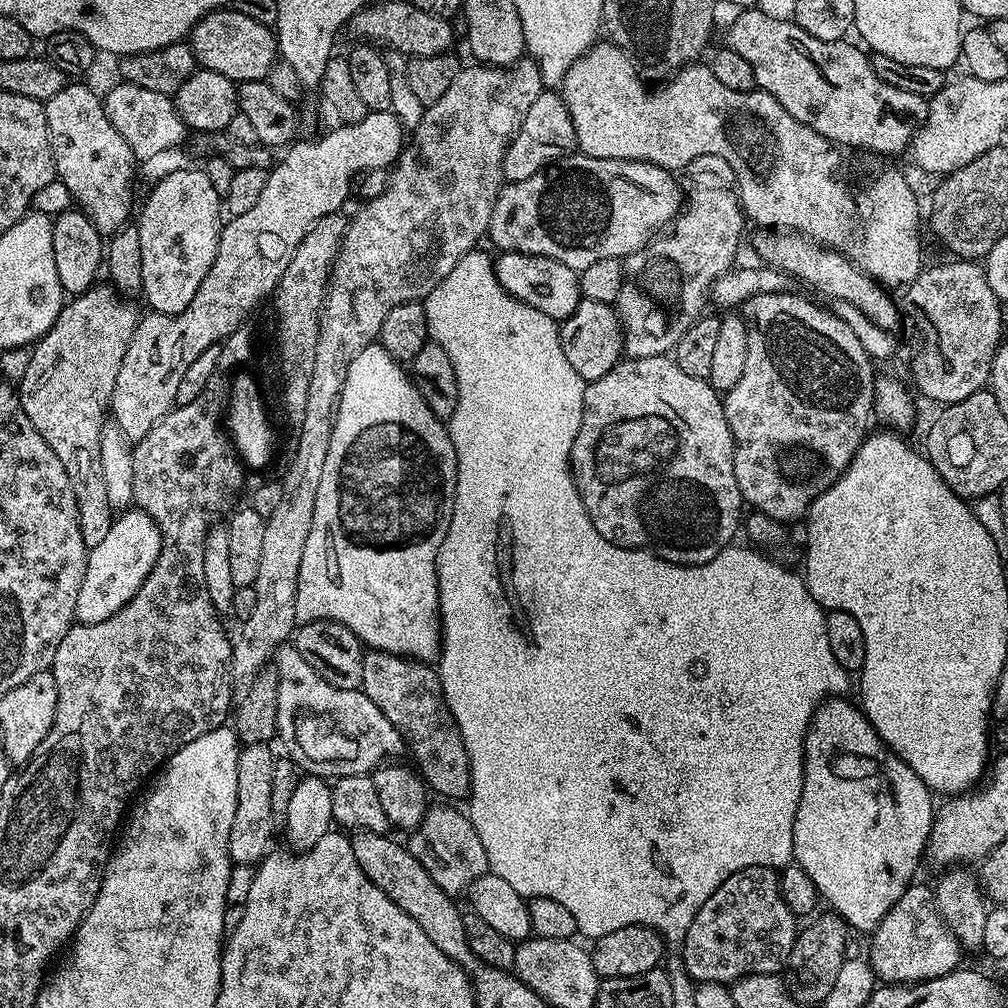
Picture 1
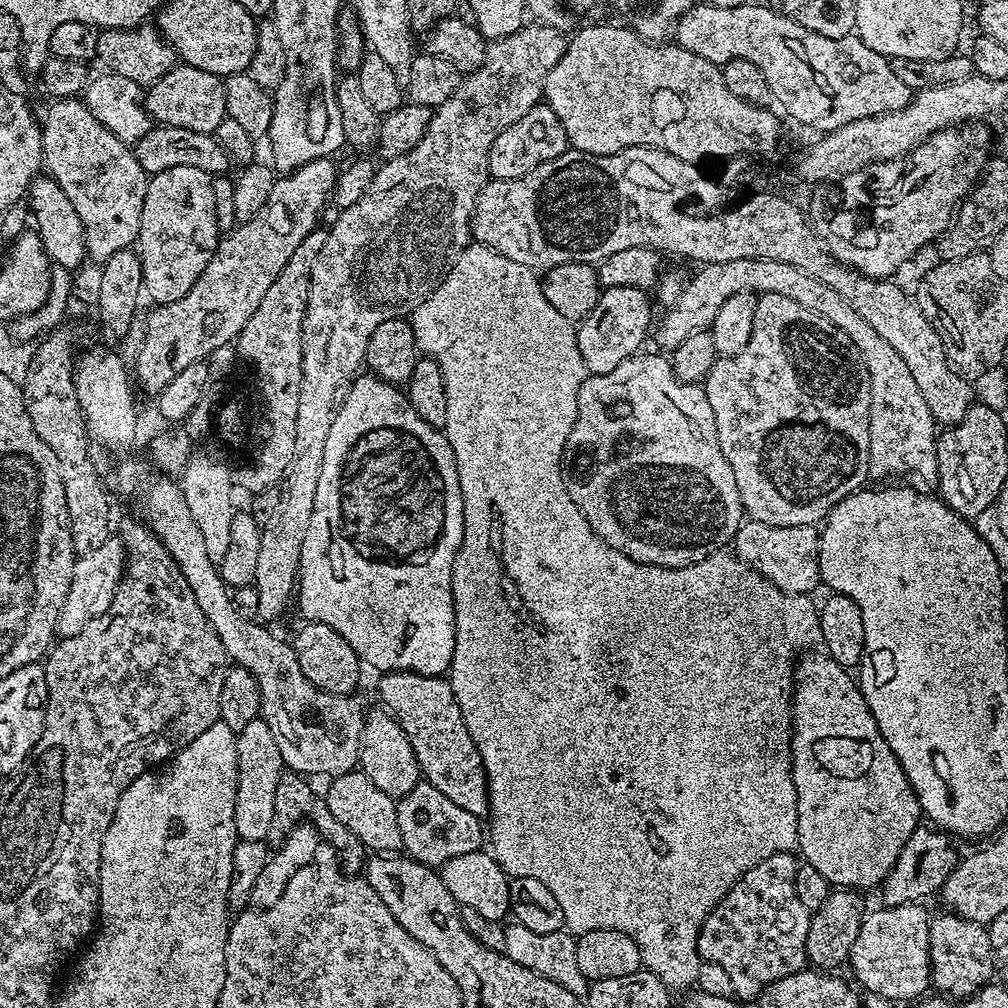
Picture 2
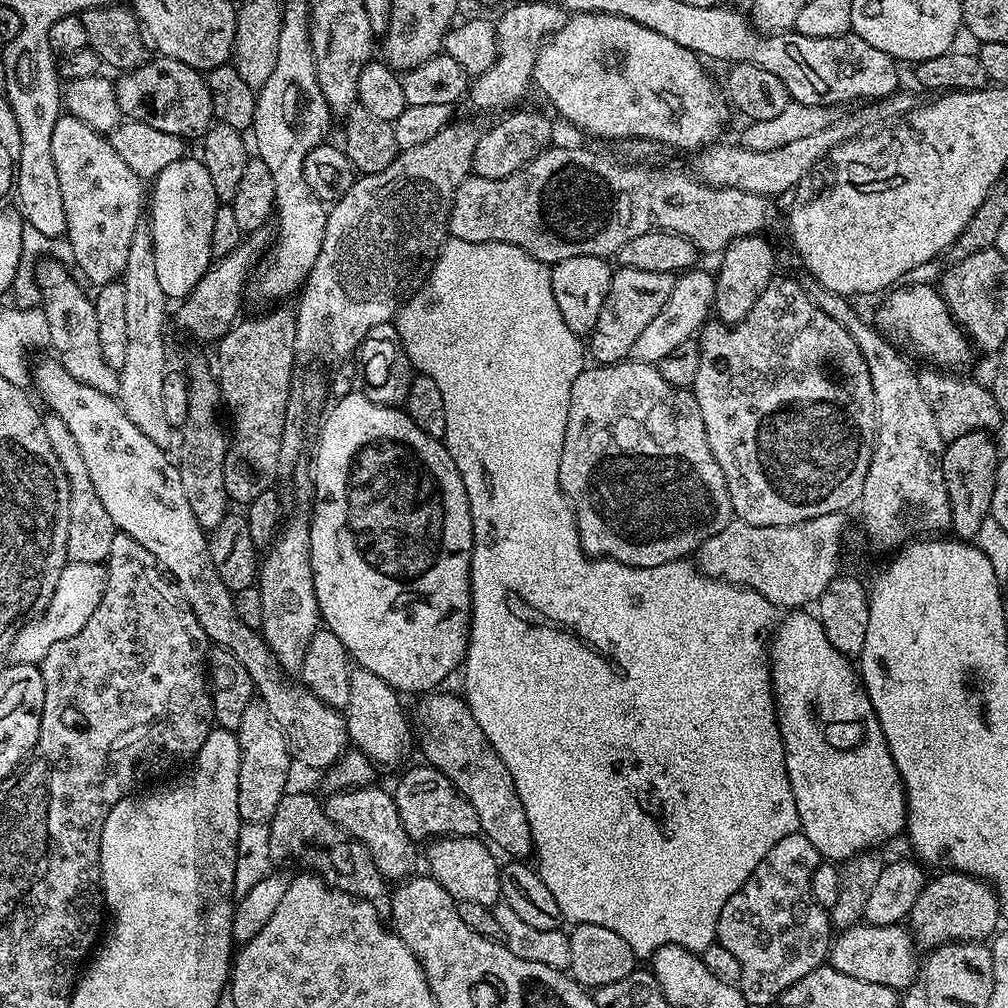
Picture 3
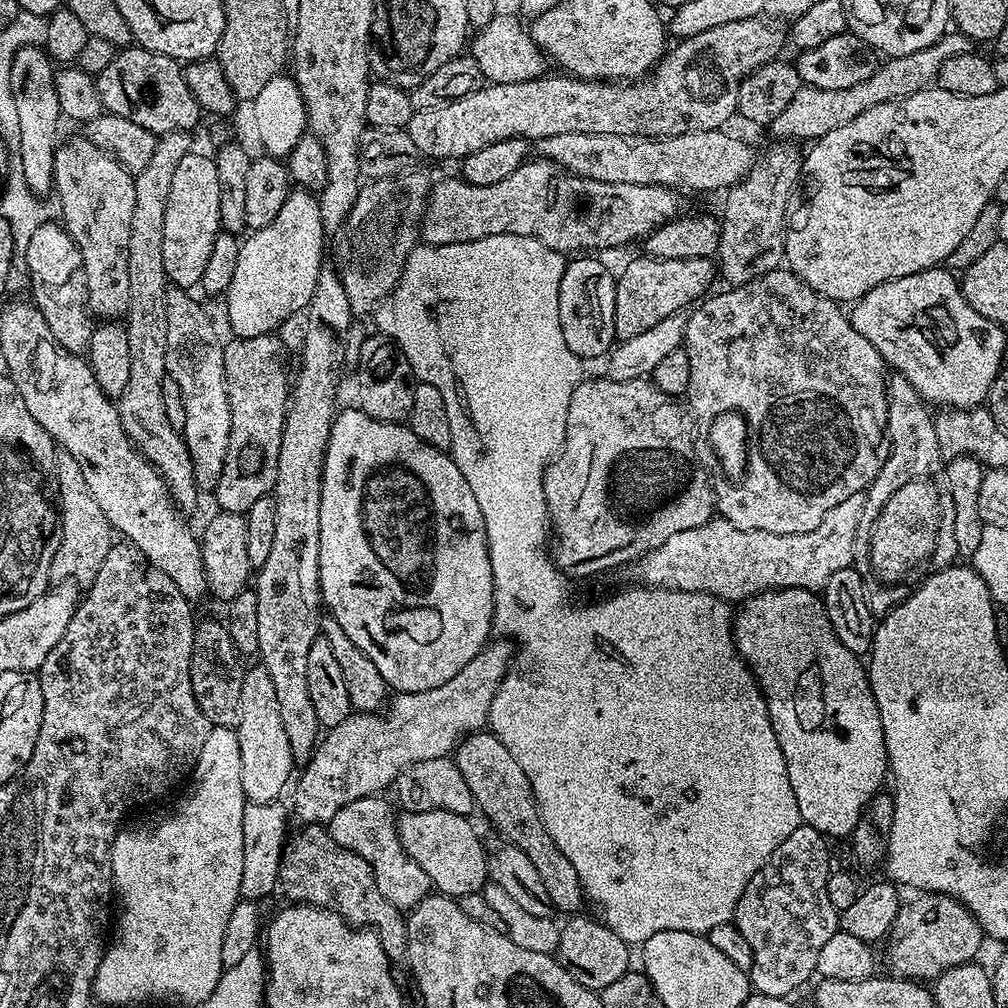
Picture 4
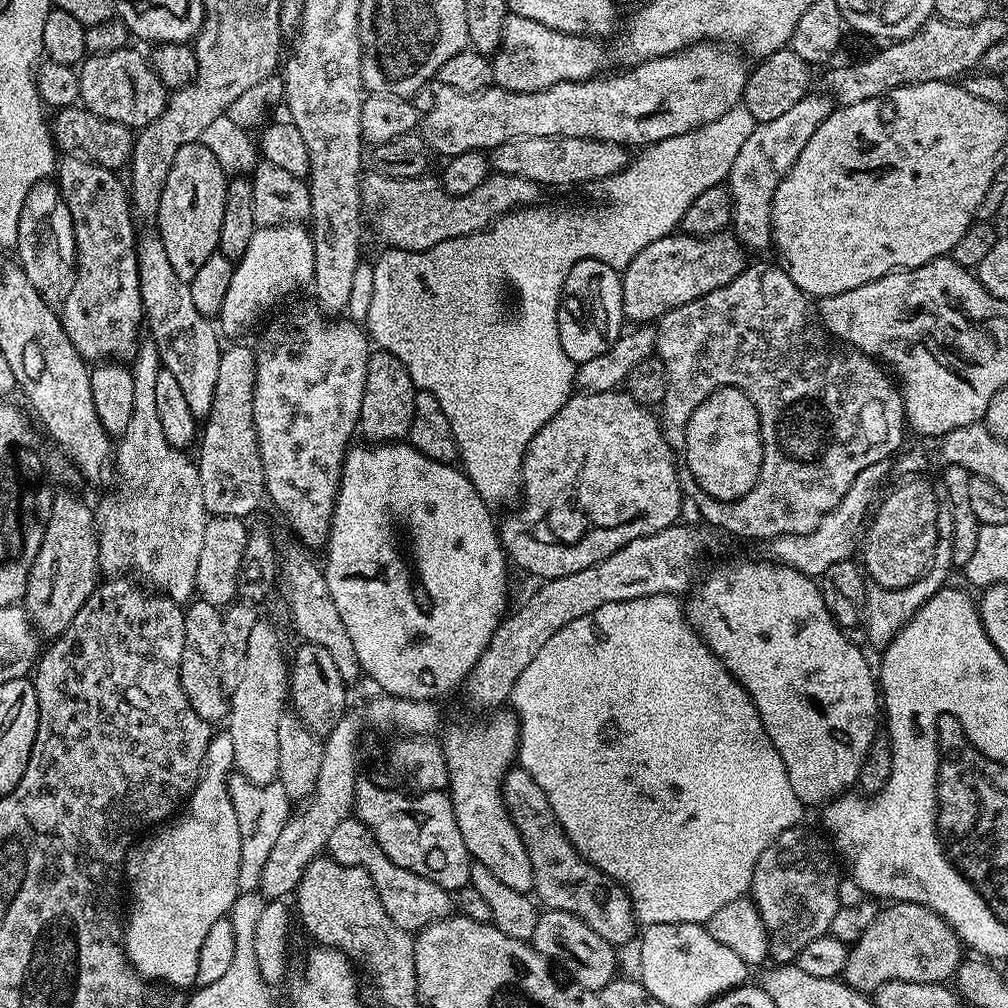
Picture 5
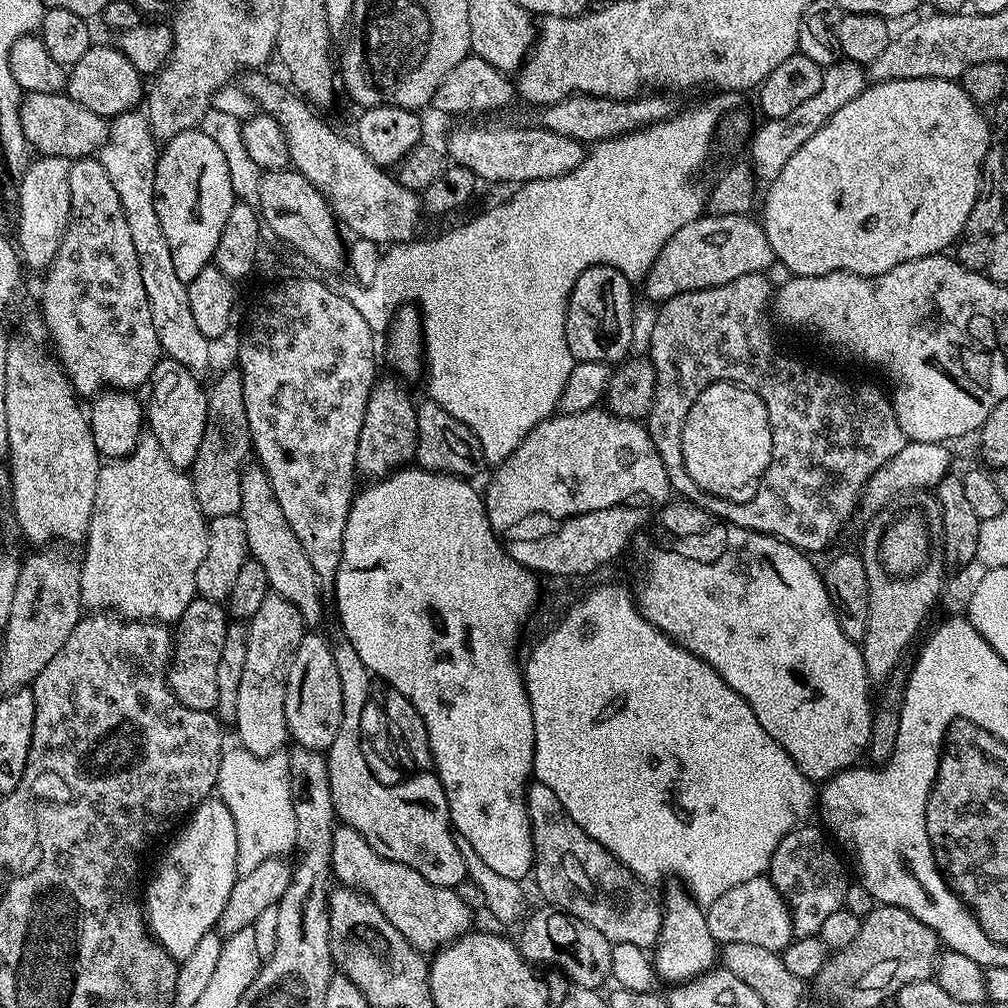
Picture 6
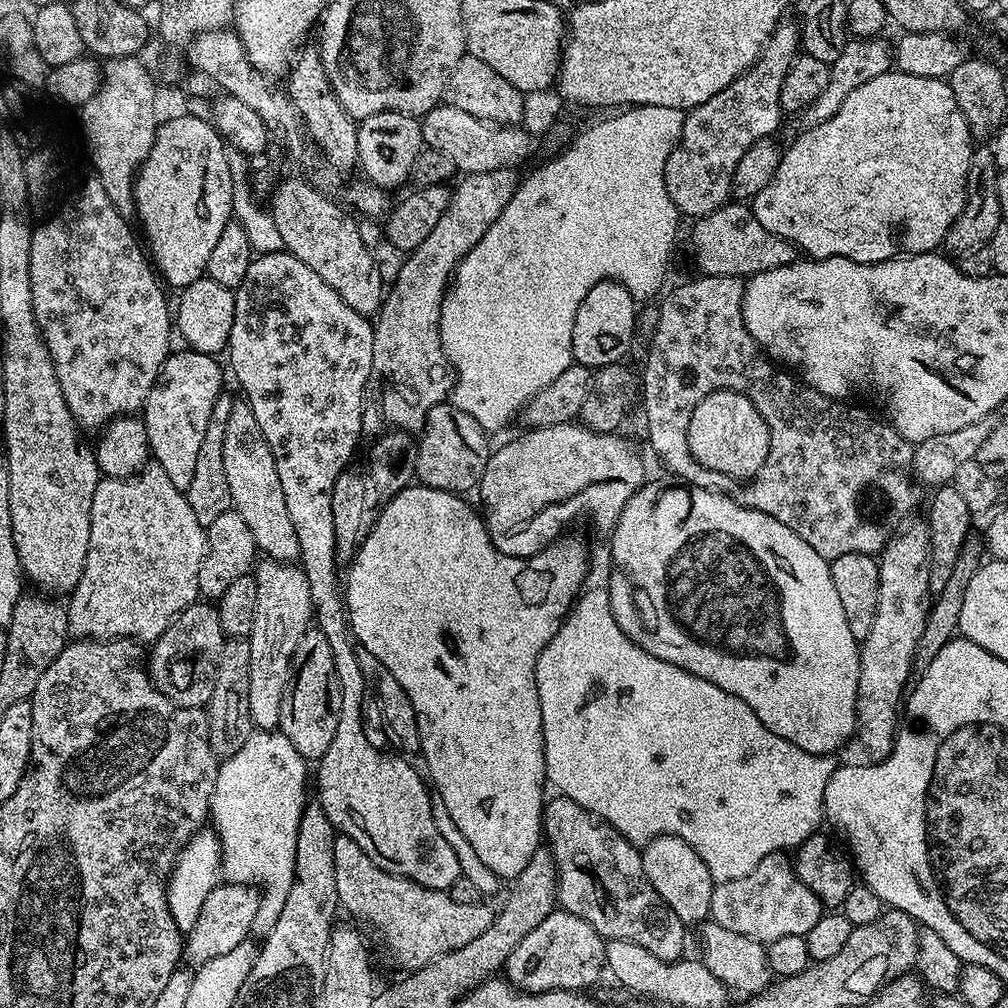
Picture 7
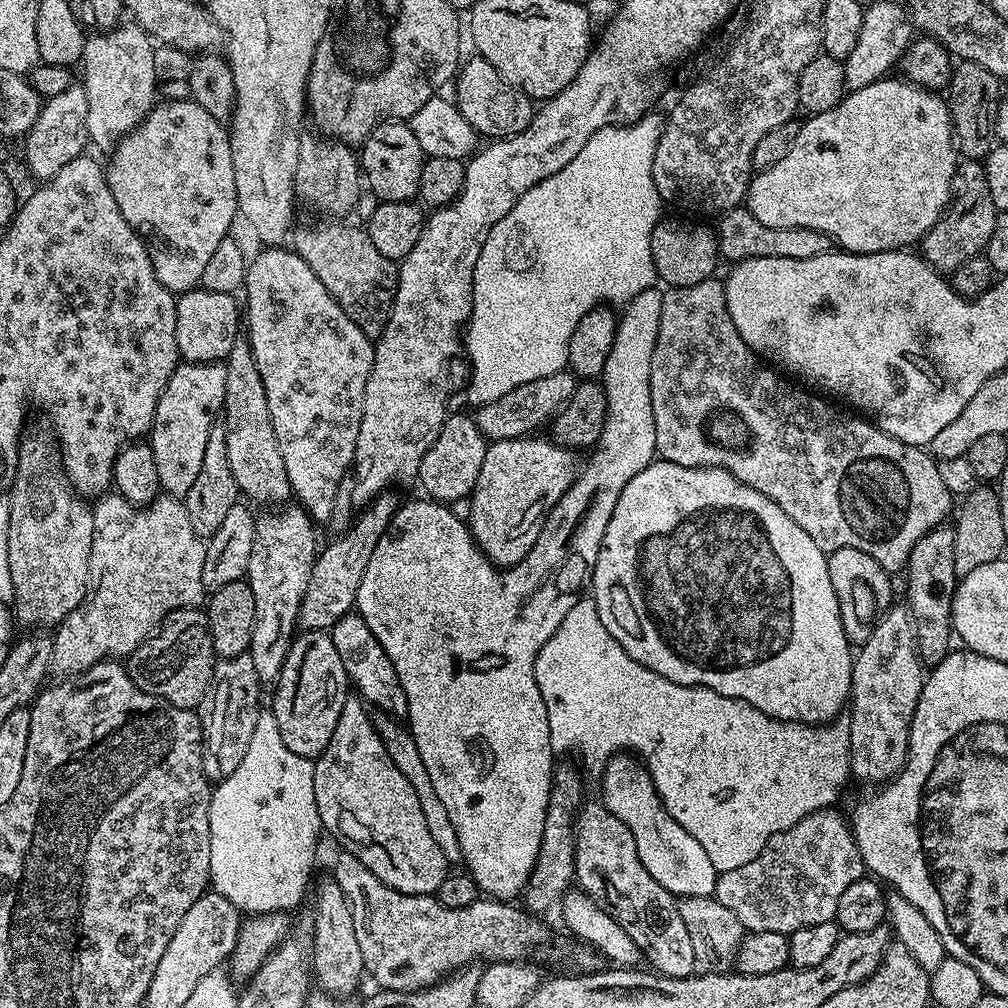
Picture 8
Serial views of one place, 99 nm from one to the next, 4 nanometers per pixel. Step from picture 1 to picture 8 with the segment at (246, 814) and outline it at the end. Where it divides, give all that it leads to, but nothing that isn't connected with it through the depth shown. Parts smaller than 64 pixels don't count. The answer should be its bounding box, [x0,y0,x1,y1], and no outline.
[246,506,318,682]

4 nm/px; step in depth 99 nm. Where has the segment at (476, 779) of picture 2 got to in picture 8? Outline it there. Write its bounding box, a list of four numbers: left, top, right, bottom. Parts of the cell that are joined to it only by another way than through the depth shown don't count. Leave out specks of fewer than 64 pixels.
[574,802,695,980]

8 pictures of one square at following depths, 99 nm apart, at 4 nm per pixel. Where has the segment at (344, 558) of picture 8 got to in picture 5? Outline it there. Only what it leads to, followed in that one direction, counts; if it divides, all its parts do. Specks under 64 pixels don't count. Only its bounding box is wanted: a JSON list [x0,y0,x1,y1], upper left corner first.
[359,350,418,445]

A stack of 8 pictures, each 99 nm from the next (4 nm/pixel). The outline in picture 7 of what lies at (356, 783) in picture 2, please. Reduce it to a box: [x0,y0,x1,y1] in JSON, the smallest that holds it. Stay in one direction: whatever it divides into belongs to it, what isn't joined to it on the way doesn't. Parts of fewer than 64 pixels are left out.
[334,835,494,970]

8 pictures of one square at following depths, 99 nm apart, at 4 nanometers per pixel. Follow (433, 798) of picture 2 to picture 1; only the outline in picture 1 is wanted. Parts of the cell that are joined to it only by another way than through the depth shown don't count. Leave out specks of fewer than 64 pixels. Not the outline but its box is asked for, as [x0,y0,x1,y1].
[406,802,488,898]

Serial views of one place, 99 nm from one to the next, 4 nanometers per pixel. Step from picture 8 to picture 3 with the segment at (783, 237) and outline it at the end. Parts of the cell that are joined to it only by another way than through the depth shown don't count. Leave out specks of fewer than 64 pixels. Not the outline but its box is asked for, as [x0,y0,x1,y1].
[590,267,676,364]

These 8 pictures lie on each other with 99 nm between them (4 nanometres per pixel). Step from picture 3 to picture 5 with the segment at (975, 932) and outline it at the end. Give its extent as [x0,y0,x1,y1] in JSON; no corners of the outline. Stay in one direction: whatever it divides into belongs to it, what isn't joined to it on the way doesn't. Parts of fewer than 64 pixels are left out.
[842,903,962,994]

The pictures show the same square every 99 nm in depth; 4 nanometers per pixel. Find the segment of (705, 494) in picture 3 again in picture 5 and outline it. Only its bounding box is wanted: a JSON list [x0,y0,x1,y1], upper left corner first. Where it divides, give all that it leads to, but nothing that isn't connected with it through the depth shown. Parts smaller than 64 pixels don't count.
[499,391,686,581]

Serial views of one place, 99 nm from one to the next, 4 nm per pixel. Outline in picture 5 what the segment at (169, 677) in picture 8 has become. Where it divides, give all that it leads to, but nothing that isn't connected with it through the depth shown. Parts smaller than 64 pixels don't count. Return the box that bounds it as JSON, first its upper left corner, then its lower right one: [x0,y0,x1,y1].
[180,598,230,722]

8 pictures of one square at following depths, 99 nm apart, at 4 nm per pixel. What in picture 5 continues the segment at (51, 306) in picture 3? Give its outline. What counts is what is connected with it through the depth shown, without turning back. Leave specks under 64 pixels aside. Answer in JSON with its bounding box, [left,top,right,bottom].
[14,180,76,306]

